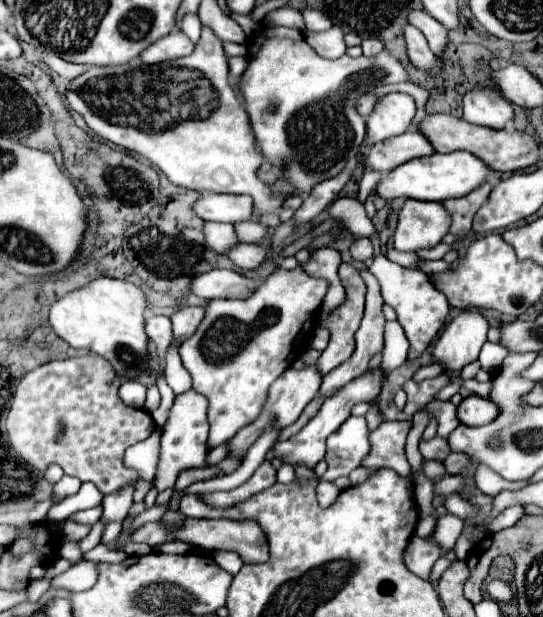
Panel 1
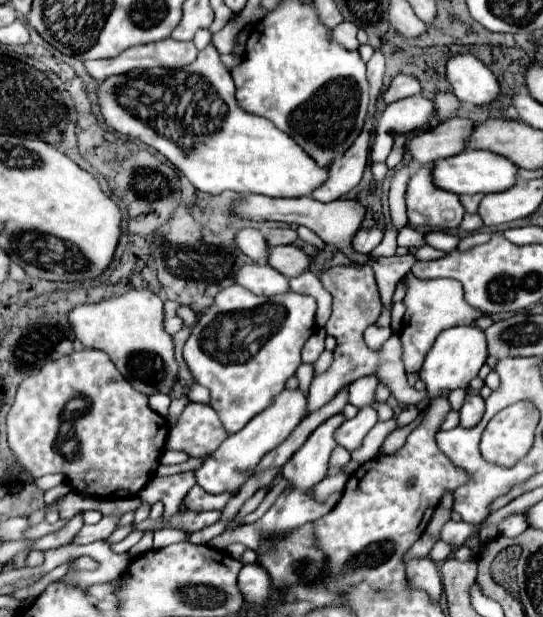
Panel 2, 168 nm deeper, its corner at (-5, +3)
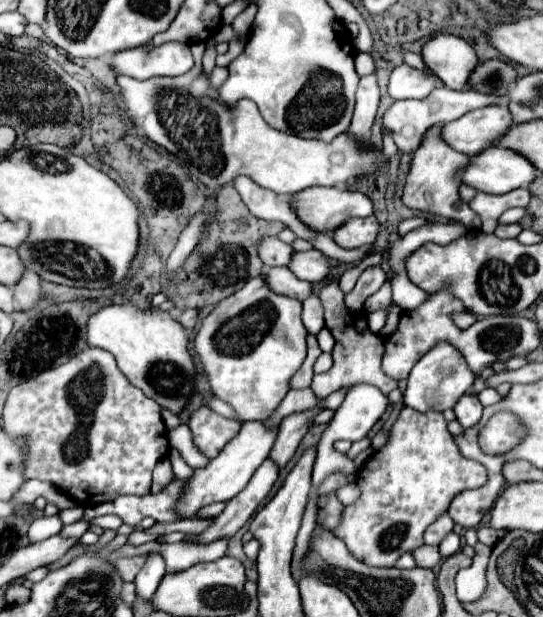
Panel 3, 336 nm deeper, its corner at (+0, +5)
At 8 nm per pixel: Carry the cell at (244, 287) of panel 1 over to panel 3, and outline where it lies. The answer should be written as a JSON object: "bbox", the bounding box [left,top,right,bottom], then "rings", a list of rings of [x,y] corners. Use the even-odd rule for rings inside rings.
{"bbox":[263,266,311,300],"rings":[[[275,266],[275,268],[263,268],[265,282],[271,286],[273,292],[303,300],[311,294],[311,282],[303,282],[291,274],[285,266]]]}

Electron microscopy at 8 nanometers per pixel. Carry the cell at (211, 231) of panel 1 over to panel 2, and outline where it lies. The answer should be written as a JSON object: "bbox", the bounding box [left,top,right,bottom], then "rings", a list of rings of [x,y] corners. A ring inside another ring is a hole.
{"bbox":[236,228,268,264],"rings":[[[244,228],[236,234],[236,242],[240,246],[240,250],[250,256],[254,262],[264,264],[268,258],[268,242],[264,240],[264,234],[260,230],[254,228]]]}

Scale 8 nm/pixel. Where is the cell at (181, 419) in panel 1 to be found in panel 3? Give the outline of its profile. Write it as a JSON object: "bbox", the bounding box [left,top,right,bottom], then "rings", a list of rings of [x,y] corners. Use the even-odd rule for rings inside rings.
{"bbox":[169,448,193,481],"rings":[[[171,448],[169,451],[169,460],[172,465],[175,479],[186,481],[193,475],[193,469],[190,468],[181,458],[177,449]]]}

